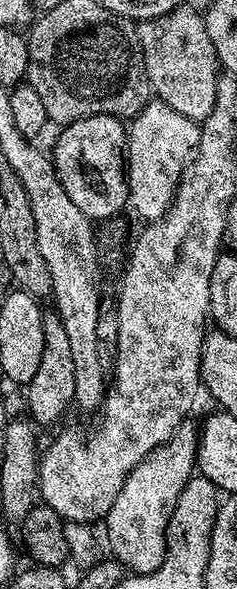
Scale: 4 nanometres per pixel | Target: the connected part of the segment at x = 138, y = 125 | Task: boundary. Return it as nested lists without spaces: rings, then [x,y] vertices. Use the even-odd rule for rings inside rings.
[[[153,98],[151,103],[140,110],[140,114],[131,120],[127,128],[128,146],[126,148],[126,174],[128,177],[128,202],[131,210],[136,210],[144,218],[144,221],[162,219],[167,213],[173,201],[176,200],[176,190],[180,184],[180,178],[184,176],[184,170],[192,164],[192,157],[198,149],[200,140],[200,123],[190,117],[182,117],[170,105],[166,105],[161,99]]]

